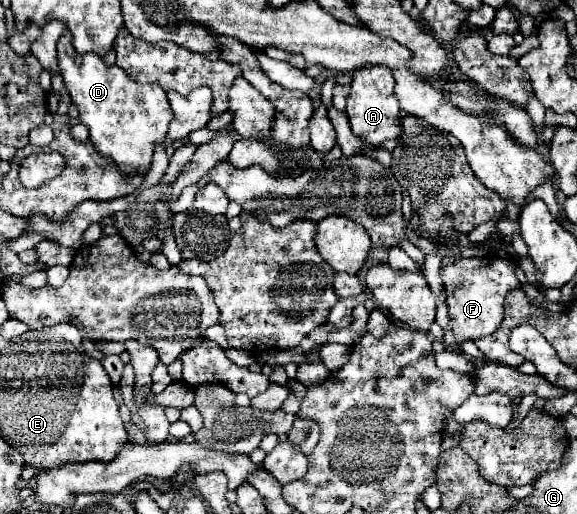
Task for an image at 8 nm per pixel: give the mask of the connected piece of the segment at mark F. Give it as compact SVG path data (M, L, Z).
M495 257L495 261L489 259L459 259L457 263L443 267L441 269L441 277L443 277L443 285L445 285L445 293L447 293L447 307L449 307L449 329L455 335L457 345L463 345L465 341L477 341L481 337L489 337L503 321L503 301L507 291L511 289L519 289L521 283L515 277L515 267L505 261Z

